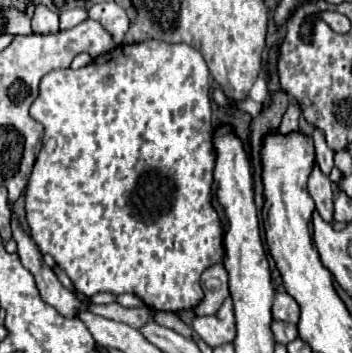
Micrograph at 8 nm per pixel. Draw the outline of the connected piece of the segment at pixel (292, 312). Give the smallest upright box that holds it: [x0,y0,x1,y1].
[272,292,300,324]

